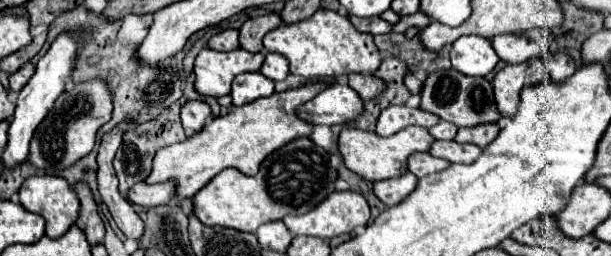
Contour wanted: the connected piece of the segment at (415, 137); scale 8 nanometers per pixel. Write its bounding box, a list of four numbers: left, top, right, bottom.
[338,127,434,183]

